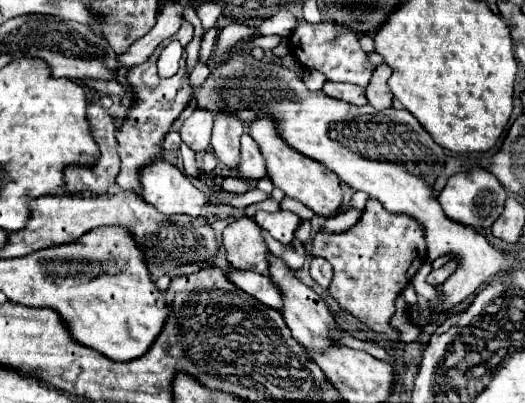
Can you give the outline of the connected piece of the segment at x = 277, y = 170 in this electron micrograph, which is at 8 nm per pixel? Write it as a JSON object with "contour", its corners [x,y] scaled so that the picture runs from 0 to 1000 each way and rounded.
{"contour":[[[499,290],[488,295],[476,320],[472,320],[476,340],[495,360],[495,375],[503,385],[507,414],[510,414],[510,439],[518,444],[518,454],[537,469],[545,479],[545,489],[556,489],[571,504],[579,504],[583,514],[590,514],[602,533],[610,538],[632,538],[648,524],[651,514],[651,469],[648,469],[648,444],[625,424],[621,414],[613,414],[610,404],[568,385],[560,370],[552,370],[526,330],[526,305],[514,290]]]}

